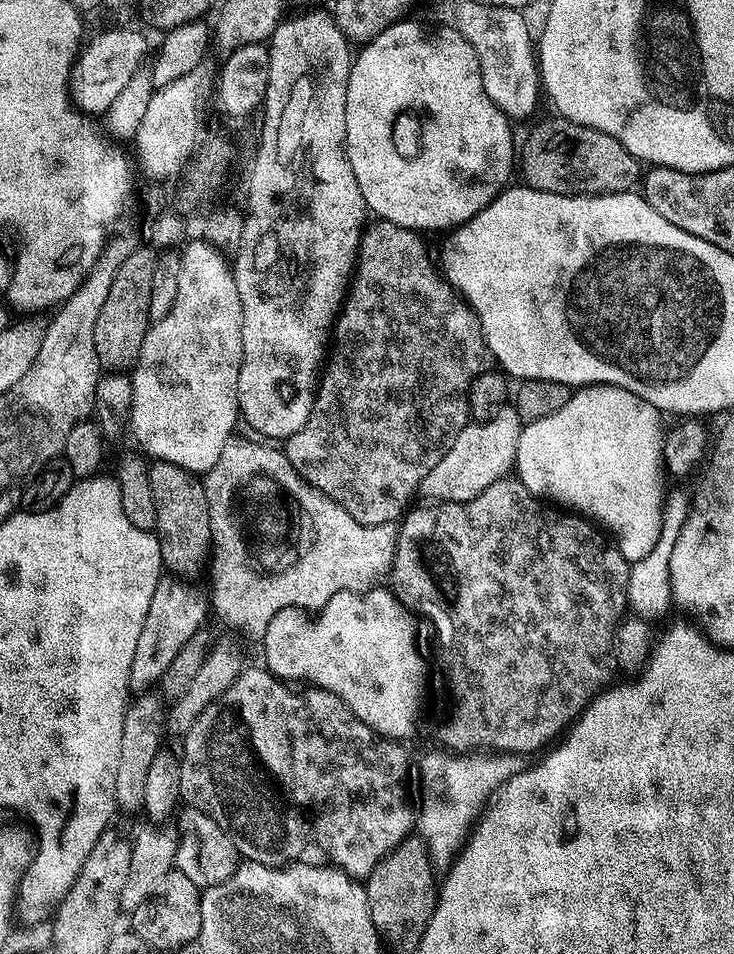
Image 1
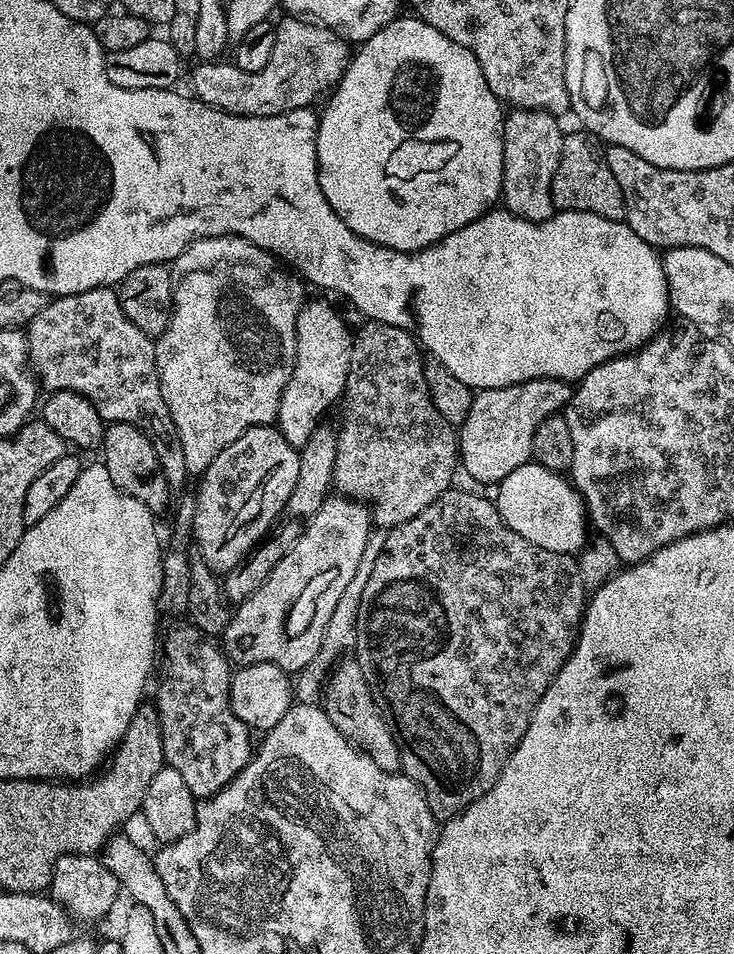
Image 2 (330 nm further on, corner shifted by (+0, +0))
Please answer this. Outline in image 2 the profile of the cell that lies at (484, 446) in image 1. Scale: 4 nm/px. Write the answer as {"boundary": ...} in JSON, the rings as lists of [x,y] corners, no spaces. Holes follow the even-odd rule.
{"boundary":[[[538,378],[505,388],[486,388],[472,397],[470,414],[458,428],[458,460],[484,484],[499,485],[518,466],[532,460],[534,430],[548,416],[557,415],[572,400],[574,388],[569,381]]]}

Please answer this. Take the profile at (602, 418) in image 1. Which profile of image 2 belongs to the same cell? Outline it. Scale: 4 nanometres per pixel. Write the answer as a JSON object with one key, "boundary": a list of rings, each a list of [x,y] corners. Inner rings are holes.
{"boundary":[[[529,462],[518,466],[518,470],[506,474],[506,478],[498,485],[494,503],[501,518],[506,522],[506,526],[510,526],[514,534],[522,534],[526,542],[534,542],[534,546],[542,546],[542,550],[576,554],[584,548],[589,539],[590,521],[580,493],[576,491],[567,475],[550,470],[541,464]]]}

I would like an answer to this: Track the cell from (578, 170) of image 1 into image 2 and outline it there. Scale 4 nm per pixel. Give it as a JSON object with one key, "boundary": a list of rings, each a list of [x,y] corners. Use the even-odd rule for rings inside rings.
{"boundary":[[[569,131],[562,142],[562,154],[552,182],[552,207],[562,212],[589,212],[602,218],[624,220],[622,189],[610,174],[601,145],[587,131]]]}

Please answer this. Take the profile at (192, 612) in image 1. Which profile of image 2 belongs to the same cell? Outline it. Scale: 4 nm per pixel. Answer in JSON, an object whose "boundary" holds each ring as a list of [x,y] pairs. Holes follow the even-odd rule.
{"boundary":[[[275,426],[251,428],[243,432],[199,477],[200,489],[194,492],[196,509],[192,523],[192,540],[195,551],[206,562],[206,566],[217,574],[225,574],[242,561],[243,556],[255,548],[268,534],[269,528],[276,523],[284,503],[290,498],[290,490],[294,490],[294,482],[298,482],[298,462],[300,454],[297,448],[290,446],[286,438],[282,438],[280,429]]]}

